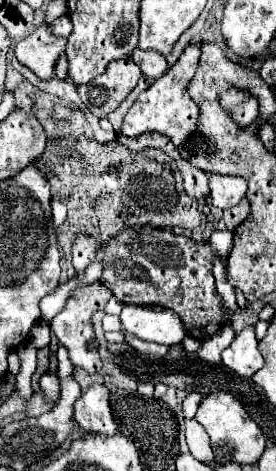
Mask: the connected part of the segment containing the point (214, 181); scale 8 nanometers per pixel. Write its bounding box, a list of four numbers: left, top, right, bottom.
[210,176,246,210]

